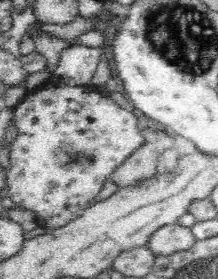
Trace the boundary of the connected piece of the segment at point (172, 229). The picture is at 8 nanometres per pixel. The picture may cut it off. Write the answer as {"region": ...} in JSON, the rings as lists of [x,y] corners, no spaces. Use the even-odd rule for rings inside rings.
{"region":[[[172,223],[155,231],[147,244],[155,257],[162,257],[187,250],[196,240],[191,228],[180,223]]]}

